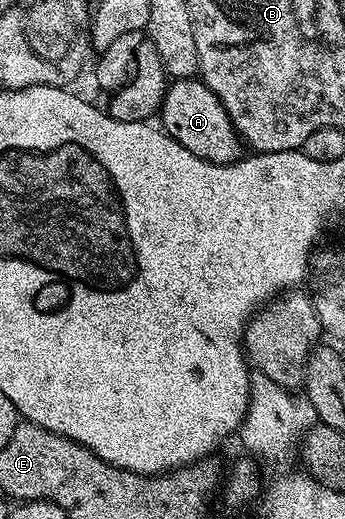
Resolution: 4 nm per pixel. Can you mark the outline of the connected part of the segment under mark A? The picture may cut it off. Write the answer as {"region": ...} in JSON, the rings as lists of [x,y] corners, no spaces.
{"region":[[[198,77],[177,78],[168,85],[161,107],[162,118],[162,129],[166,130],[173,140],[189,148],[193,156],[222,166],[239,161],[241,139],[235,125],[231,123],[229,112],[223,106],[223,101]]]}

